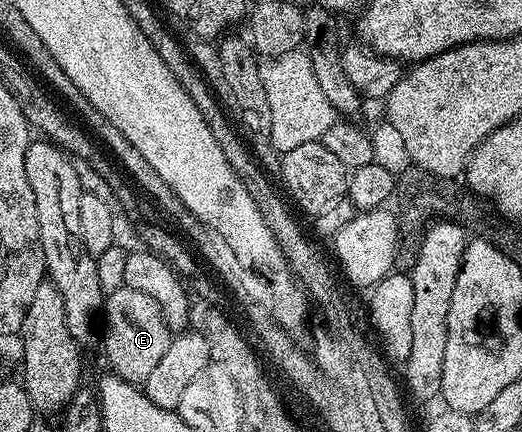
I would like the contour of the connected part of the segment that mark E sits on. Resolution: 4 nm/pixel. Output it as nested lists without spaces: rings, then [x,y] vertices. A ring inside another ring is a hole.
[[[120,286],[107,295],[103,302],[103,346],[108,369],[118,374],[124,382],[143,384],[151,371],[159,365],[159,359],[167,353],[171,332],[159,312],[159,304],[144,292]]]

